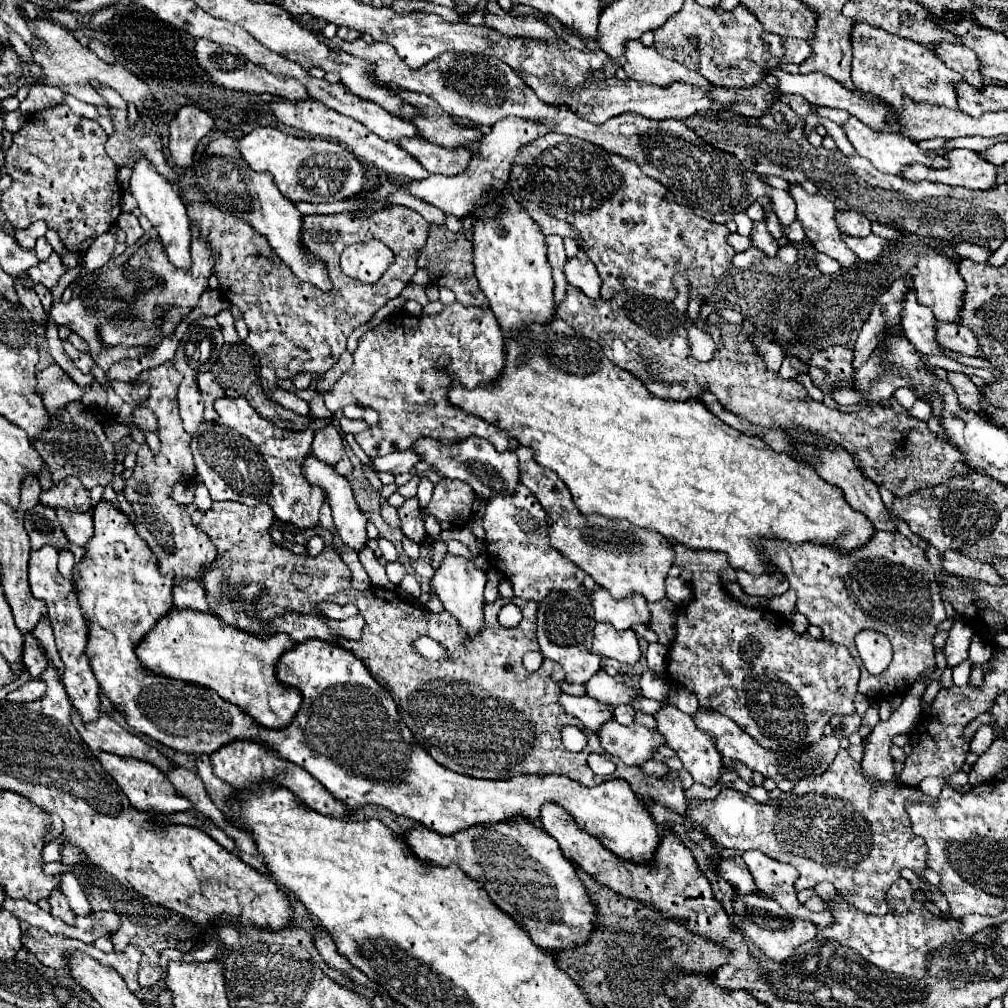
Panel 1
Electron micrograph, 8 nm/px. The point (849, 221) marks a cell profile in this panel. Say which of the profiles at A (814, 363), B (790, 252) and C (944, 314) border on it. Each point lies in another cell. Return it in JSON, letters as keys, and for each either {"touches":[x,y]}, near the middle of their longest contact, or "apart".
{"A":"apart","B":"apart","C":"apart"}

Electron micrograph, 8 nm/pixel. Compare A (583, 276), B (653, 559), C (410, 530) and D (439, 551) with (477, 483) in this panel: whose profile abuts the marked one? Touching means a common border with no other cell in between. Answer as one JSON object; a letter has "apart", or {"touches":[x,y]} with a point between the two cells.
{"A":"apart","B":{"touches":[518,463]},"C":"apart","D":"apart"}

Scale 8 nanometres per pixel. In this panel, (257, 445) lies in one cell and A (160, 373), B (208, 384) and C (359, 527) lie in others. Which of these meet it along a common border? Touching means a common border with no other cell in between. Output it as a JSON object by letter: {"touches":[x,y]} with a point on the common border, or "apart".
{"A":{"touches":[192,455]},"B":{"touches":[215,410]},"C":{"touches":[307,480]}}

